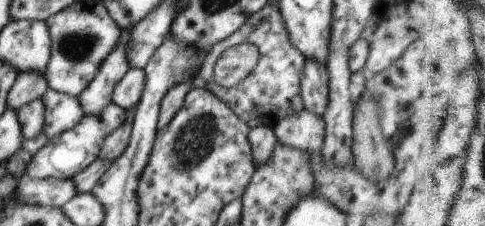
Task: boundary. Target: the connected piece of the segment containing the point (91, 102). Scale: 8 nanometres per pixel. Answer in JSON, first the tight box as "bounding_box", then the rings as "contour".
{"bounding_box":[77,31,131,116],"contour":[[[122,31],[118,46],[114,52],[103,62],[97,75],[90,84],[77,96],[85,115],[96,116],[112,100],[114,87],[130,68],[125,50],[131,41],[130,31]]]}

